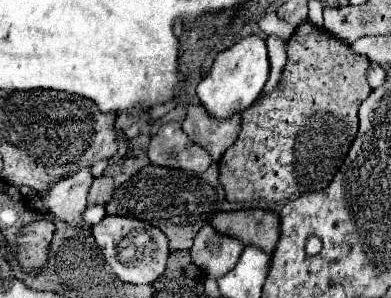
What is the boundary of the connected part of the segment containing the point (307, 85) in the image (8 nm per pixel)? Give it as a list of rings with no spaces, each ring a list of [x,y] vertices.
[[[304,21],[296,27],[286,43],[288,59],[276,89],[242,113],[240,135],[220,159],[220,183],[228,193],[228,201],[284,201],[294,193],[312,193],[328,187],[358,131],[358,107],[372,93],[366,73],[370,59],[356,55],[348,43],[336,39],[326,29]]]

